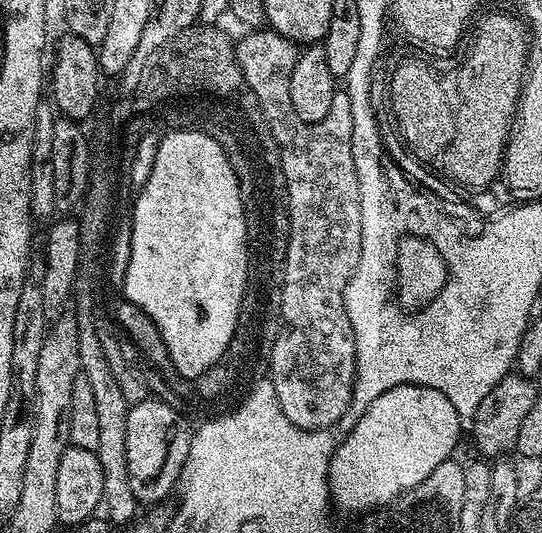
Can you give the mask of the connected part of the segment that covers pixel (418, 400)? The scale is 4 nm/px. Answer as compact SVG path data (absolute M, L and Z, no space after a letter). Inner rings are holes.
M401 385L400 387L392 387L388 391L384 391L384 395L380 395L380 399L372 399L372 403L364 411L364 415L359 417L357 423L352 426L345 434L343 441L339 440L334 446L334 454L331 455L330 466L327 471L327 483L330 487L330 499L335 506L338 505L346 513L358 513L357 515L381 508L391 504L395 499L402 496L427 479L428 475L435 471L445 461L451 460L454 448L458 445L458 424L460 418L456 407L452 407L452 403L448 403L448 399L440 391L436 391L427 385Z

